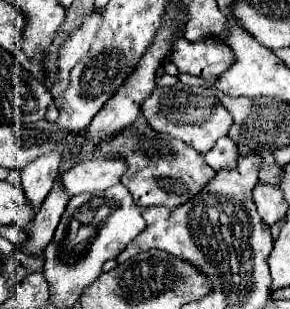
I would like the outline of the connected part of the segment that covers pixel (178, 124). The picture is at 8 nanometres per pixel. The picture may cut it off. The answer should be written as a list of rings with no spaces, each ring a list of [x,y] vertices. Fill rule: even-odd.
[[[176,83],[174,87],[156,87],[154,93],[142,103],[142,115],[148,119],[152,129],[188,143],[198,153],[210,151],[214,143],[220,137],[226,137],[232,127],[232,115],[226,111],[212,89],[188,87],[184,83]]]

